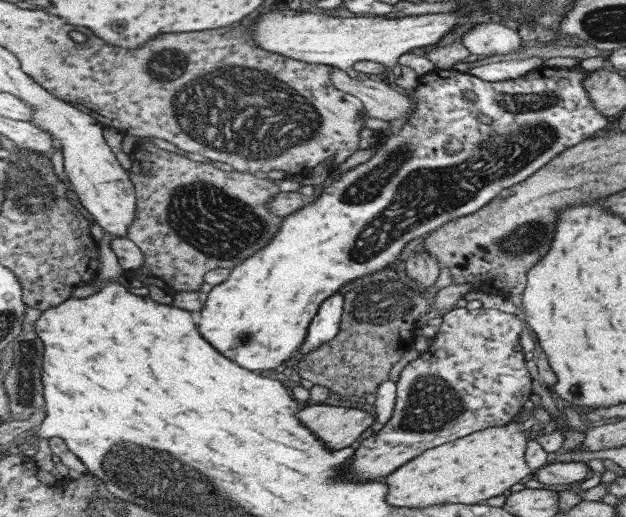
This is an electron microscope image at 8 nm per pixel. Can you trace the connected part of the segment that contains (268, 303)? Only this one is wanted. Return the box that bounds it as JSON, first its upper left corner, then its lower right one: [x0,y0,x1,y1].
[196,66,608,372]

